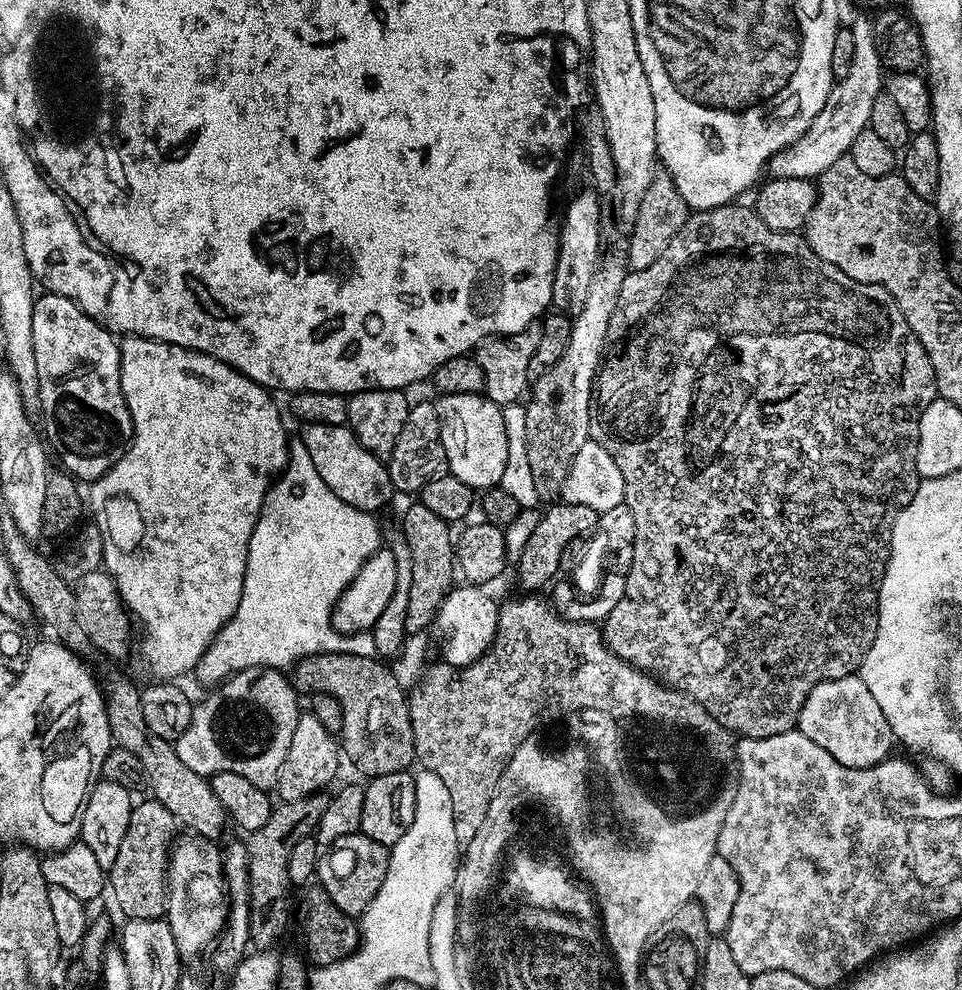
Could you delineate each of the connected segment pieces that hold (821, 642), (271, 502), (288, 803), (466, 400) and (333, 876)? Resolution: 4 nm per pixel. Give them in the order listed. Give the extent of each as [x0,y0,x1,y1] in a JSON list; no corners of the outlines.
[[588,202,938,740],[194,439,382,686],[247,792,329,950],[435,392,508,490],[315,831,389,918]]

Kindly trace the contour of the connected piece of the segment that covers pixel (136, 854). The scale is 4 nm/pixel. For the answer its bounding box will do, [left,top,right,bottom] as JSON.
[106,798,178,920]

